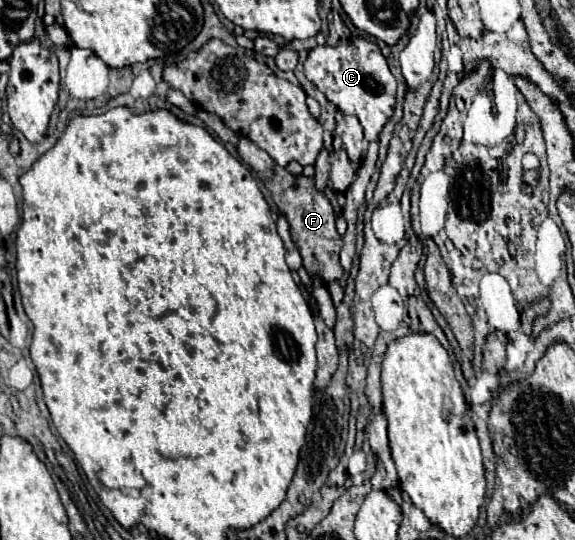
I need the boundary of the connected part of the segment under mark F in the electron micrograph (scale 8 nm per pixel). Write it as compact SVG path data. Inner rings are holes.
M244 136L238 142L238 154L242 156L244 162L248 162L258 172L258 176L266 182L266 188L272 192L276 206L280 208L282 214L286 214L286 218L290 222L292 240L302 254L304 268L308 270L308 274L310 276L316 274L324 282L342 278L342 268L340 268L340 258L338 258L340 248L342 248L342 236L338 234L336 224L334 224L334 208L332 208L330 200L326 198L326 194L316 188L314 178L304 176L304 174L300 174L300 176L290 174L286 168L278 166L268 156L268 152L258 148L256 144L252 144L252 140L248 140Z

